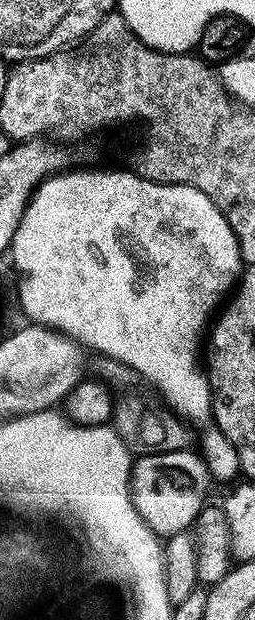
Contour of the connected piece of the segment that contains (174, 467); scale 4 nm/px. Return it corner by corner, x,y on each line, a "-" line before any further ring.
195,451
155,452
152,456
135,456
131,465
131,501
149,526
160,538
187,532
194,525
197,514
208,503
206,464

